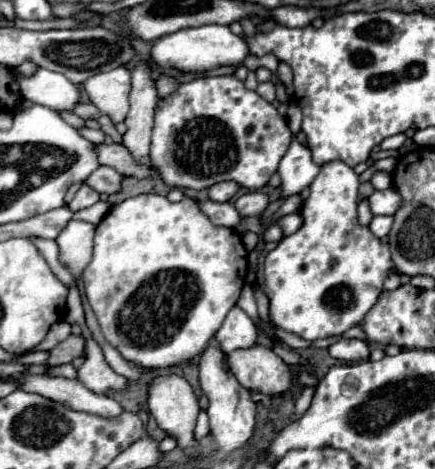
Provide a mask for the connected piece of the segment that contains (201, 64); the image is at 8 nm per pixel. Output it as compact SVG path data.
M208 24L198 28L184 28L174 34L162 36L152 48L152 62L164 70L176 68L182 72L208 72L220 66L238 66L248 54L248 44L244 38L232 34L228 26Z

